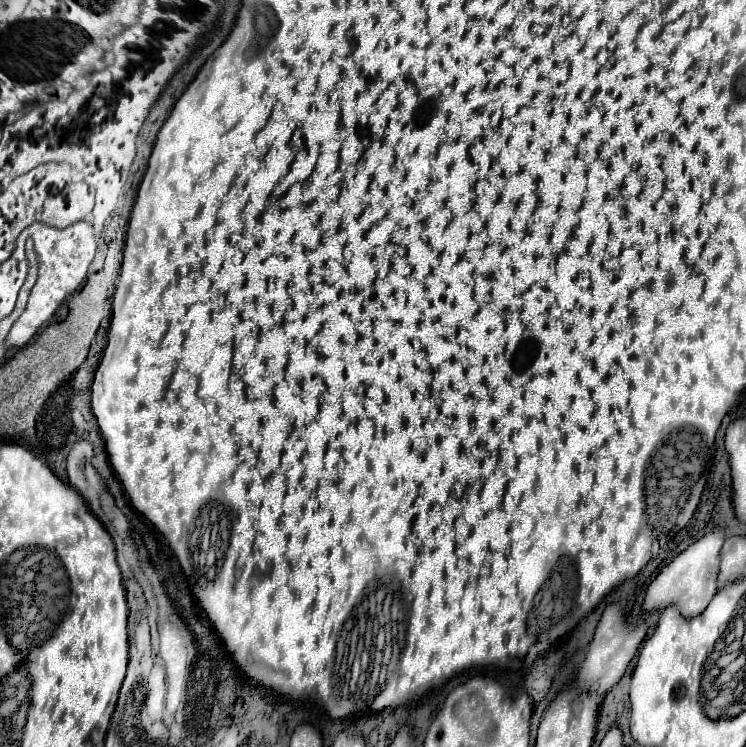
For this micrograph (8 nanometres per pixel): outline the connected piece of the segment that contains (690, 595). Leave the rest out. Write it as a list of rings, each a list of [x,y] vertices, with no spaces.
[[[715,528],[697,542],[693,542],[687,550],[677,554],[669,566],[665,566],[659,576],[651,582],[643,610],[659,610],[669,604],[677,604],[681,614],[685,618],[699,616],[707,604],[711,602],[713,594],[717,592],[717,574],[719,574],[719,554],[723,548],[723,542],[727,540],[725,528]]]

